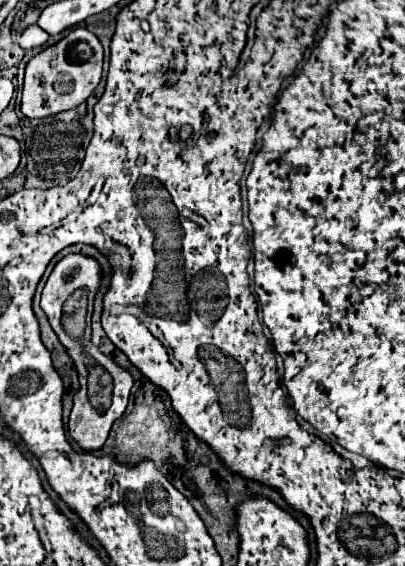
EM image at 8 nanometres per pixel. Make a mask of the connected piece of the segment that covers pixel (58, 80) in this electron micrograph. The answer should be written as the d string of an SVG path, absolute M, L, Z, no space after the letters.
M84 27L72 29L58 43L42 49L26 65L22 105L20 105L22 113L30 119L36 119L56 115L60 111L68 111L84 103L100 83L102 59L104 51L98 37Z

